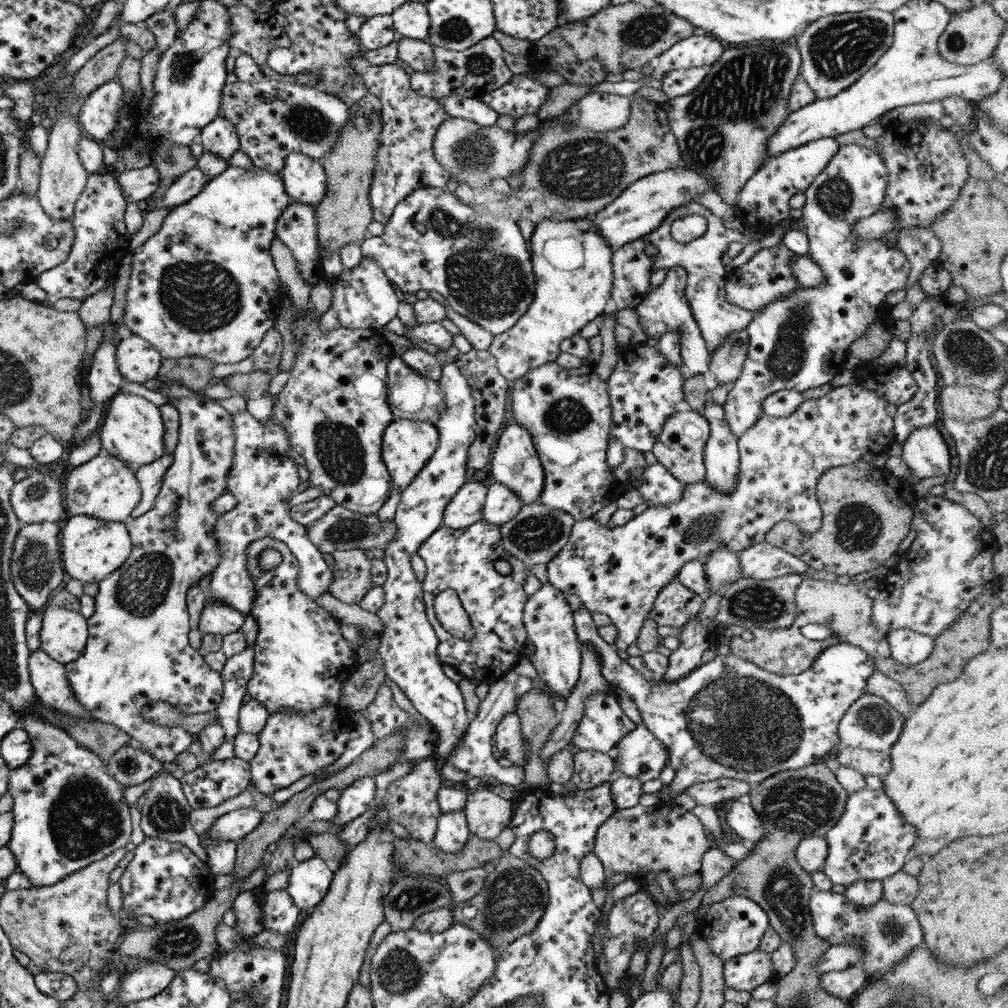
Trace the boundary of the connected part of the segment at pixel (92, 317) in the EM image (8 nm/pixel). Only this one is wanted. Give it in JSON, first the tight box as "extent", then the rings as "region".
{"extent":[77,286,114,330],"region":[[[112,286],[104,288],[90,298],[84,300],[77,314],[84,322],[85,330],[110,323],[110,308],[114,300],[114,290]]]}

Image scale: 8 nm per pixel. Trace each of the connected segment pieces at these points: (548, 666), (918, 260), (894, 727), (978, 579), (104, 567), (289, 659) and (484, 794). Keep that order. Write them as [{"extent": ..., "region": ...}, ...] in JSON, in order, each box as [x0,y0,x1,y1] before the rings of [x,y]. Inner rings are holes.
[{"extent":[523,583,581,698],"region":[[[549,583],[528,597],[523,609],[524,629],[530,643],[534,644],[534,654],[530,660],[538,676],[551,690],[550,698],[567,698],[580,680],[581,643],[576,634],[573,614],[565,595]]]},{"extent":[897,226,941,290],"region":[[[916,226],[900,230],[897,246],[906,254],[911,265],[910,274],[906,280],[907,290],[916,284],[928,266],[936,263],[941,252],[941,244],[930,228]]]},{"extent":[838,692,905,753],"region":[[[865,692],[863,696],[854,702],[844,717],[840,720],[838,726],[838,737],[841,746],[859,747],[860,749],[869,749],[889,753],[892,746],[898,741],[905,718],[894,710],[888,702],[871,693]]]},{"extent":[871,495,999,640],"region":[[[928,495],[926,498],[918,499],[918,504],[914,510],[914,518],[912,518],[911,528],[916,530],[915,540],[906,552],[898,554],[898,564],[890,569],[885,577],[882,577],[878,582],[877,590],[880,591],[878,597],[873,600],[873,614],[871,617],[872,623],[884,634],[888,634],[891,631],[899,629],[912,630],[916,633],[921,633],[930,636],[933,640],[946,631],[956,619],[958,619],[967,609],[970,603],[972,603],[981,593],[987,588],[997,589],[998,575],[995,574],[993,568],[993,558],[996,552],[999,550],[999,545],[992,530],[980,523],[964,506],[960,504],[954,504],[950,500],[944,497]]]},{"extent":[61,515,132,583],"region":[[[72,515],[61,524],[62,563],[71,579],[84,583],[100,583],[112,575],[128,559],[132,544],[125,523],[105,522],[90,516]]]},{"extent":[247,538,361,714],"region":[[[262,538],[252,542],[248,548],[248,570],[254,580],[256,590],[255,603],[252,604],[249,613],[258,624],[258,633],[253,645],[254,667],[247,685],[247,697],[258,700],[264,704],[268,714],[276,712],[300,712],[310,713],[324,706],[338,706],[342,698],[344,682],[361,665],[353,645],[345,640],[338,623],[325,609],[320,608],[315,600],[305,596],[298,587],[298,560],[284,542],[272,538]],[[266,548],[278,550],[282,556],[282,562],[272,568],[264,570],[258,564],[260,552]]]},{"extent":[463,788,514,841],"region":[[[479,788],[467,796],[463,812],[471,835],[494,841],[508,829],[514,804],[512,801],[500,798],[492,790]]]}]

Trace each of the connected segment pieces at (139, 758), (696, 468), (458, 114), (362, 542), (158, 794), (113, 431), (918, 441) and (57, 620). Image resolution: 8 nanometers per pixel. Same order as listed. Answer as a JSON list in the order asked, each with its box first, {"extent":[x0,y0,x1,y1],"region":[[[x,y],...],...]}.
[{"extent":[107,745,162,789],"region":[[[128,745],[114,752],[107,764],[108,774],[124,789],[138,786],[162,770],[160,760],[152,754]]]},{"extent":[653,410,710,484],"region":[[[694,410],[676,411],[674,416],[666,420],[662,433],[654,444],[653,453],[658,462],[668,468],[668,472],[672,472],[672,476],[682,484],[700,484],[705,481],[707,474],[704,454],[709,436],[710,424],[703,415]]]},{"extent":[438,95,498,126],"region":[[[458,95],[443,97],[438,102],[452,118],[472,120],[480,126],[494,126],[498,121],[498,114],[478,98],[465,98]]]},{"extent":[306,505,396,555],"region":[[[338,505],[331,507],[318,520],[312,522],[308,528],[306,527],[308,540],[322,554],[331,555],[336,551],[350,551],[353,549],[374,551],[378,548],[378,550],[384,551],[384,548],[390,544],[390,540],[394,538],[394,532],[396,532],[396,528],[394,528],[392,520],[390,522],[382,522],[380,525],[376,514],[359,514]]]},{"extent":[138,772,209,864],"region":[[[166,772],[158,774],[152,780],[152,786],[144,794],[138,805],[142,818],[141,827],[146,838],[160,838],[160,840],[182,844],[190,848],[204,864],[209,863],[207,853],[199,841],[201,836],[196,834],[190,823],[190,813],[193,809],[182,791],[182,786],[177,776],[166,774]]]},{"extent":[100,392,166,468],"region":[[[118,392],[110,402],[106,418],[100,429],[102,451],[132,467],[140,468],[161,458],[166,452],[164,446],[164,422],[158,406],[142,396]]]},{"extent":[902,425,950,481],"region":[[[937,425],[912,430],[902,445],[902,459],[920,481],[950,474],[948,446]]]},{"extent":[41,604,88,666],"region":[[[49,604],[43,611],[41,650],[66,666],[78,660],[88,641],[87,619],[80,612]]]}]

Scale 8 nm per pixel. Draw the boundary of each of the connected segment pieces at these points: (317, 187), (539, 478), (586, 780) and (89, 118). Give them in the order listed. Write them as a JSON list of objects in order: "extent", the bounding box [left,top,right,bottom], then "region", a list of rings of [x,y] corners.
[{"extent":[279,152,327,207],"region":[[[290,152],[279,174],[291,200],[314,207],[322,202],[327,188],[322,161],[312,160],[300,152]]]},{"extent":[492,424,544,506],"region":[[[508,424],[500,434],[494,456],[492,456],[492,476],[496,482],[510,488],[522,500],[523,506],[538,503],[544,490],[544,470],[535,453],[532,438],[520,424]]]},{"extent":[571,751,616,791],"region":[[[575,751],[573,756],[573,778],[571,785],[586,791],[602,782],[608,782],[616,772],[612,753]]]},{"extent":[79,80,125,142],"region":[[[117,80],[106,82],[84,99],[79,125],[85,136],[106,142],[119,124],[121,104],[125,101],[122,86]]]}]

